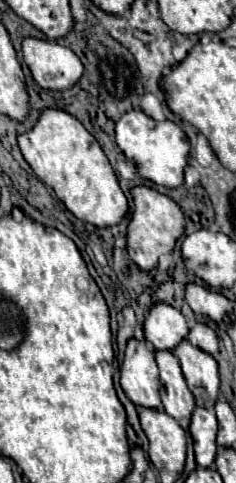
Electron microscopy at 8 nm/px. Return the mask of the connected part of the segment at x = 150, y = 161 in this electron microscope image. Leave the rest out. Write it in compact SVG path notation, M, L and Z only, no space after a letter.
M128 111L116 121L116 143L126 155L126 159L134 163L140 177L170 189L184 185L184 167L188 163L190 141L176 123L172 121L160 123L144 115L142 111Z

